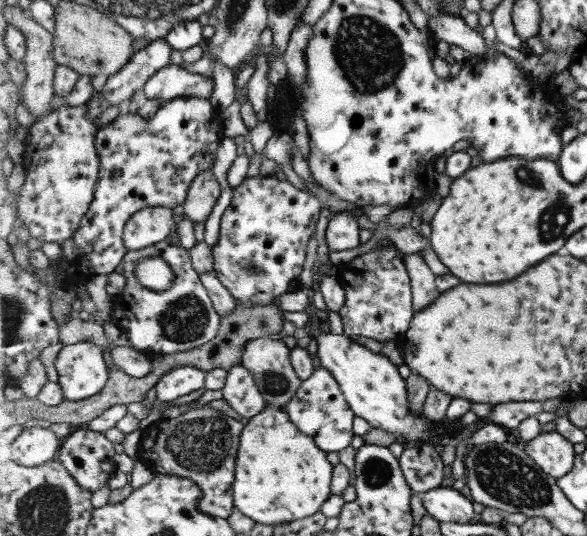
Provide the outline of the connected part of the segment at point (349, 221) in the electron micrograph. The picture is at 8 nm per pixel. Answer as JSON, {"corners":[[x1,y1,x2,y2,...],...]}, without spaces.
{"corners":[[351,211,334,214,326,228,325,240,329,249,342,251,361,246,362,227,358,218]]}

